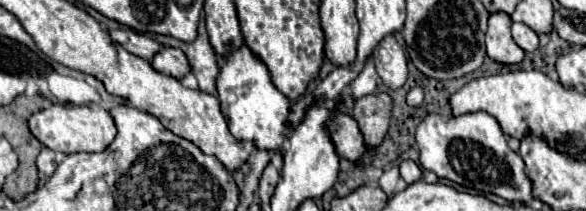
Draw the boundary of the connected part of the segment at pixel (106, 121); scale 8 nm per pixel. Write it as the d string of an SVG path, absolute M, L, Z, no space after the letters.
M53 104L47 110L41 110L29 118L31 134L45 144L47 148L63 154L73 152L103 152L115 138L115 122L111 114L97 106L97 104L83 104L83 106L61 106Z

